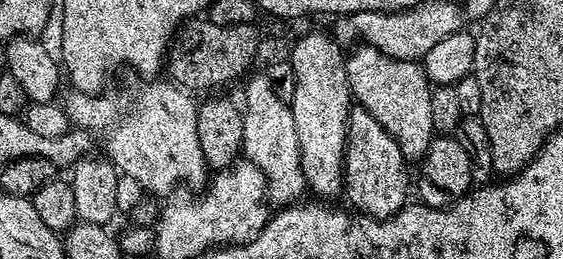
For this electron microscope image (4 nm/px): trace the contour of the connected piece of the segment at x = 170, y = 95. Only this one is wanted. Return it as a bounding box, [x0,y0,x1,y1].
[63,79,207,195]

